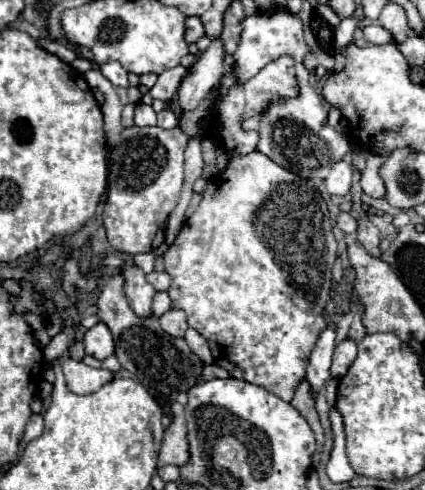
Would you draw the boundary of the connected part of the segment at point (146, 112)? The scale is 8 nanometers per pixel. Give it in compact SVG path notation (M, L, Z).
M137 104L135 106L135 124L137 126L155 126L157 124L155 110L147 104Z

